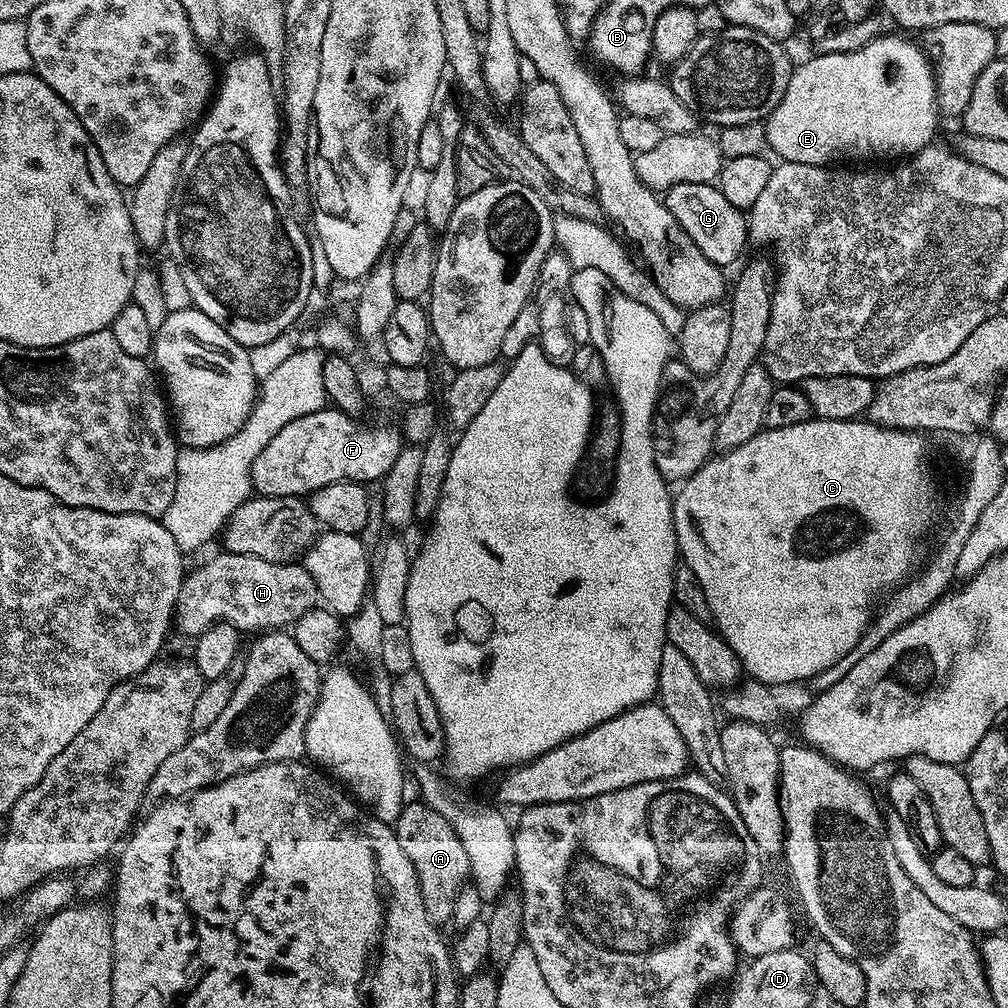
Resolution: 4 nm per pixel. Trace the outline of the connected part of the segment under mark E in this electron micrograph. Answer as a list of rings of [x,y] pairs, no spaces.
[[[881,34],[870,41],[862,50],[854,50],[850,54],[826,54],[825,56],[813,55],[813,60],[808,60],[804,65],[793,71],[790,82],[786,86],[786,94],[782,102],[769,116],[766,117],[767,147],[780,155],[779,159],[784,162],[802,162],[805,164],[831,165],[839,156],[849,156],[852,160],[868,160],[871,156],[877,156],[884,160],[887,156],[900,156],[896,158],[911,158],[923,148],[933,143],[932,135],[936,132],[936,120],[938,121],[938,109],[936,106],[936,78],[933,65],[926,55],[925,49],[919,43],[907,40],[904,36],[887,36]]]

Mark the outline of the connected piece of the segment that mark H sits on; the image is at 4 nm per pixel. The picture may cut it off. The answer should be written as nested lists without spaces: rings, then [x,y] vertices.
[[[224,550],[201,565],[185,575],[174,611],[175,631],[189,638],[201,636],[211,624],[218,623],[234,626],[242,634],[284,630],[317,607],[316,583],[303,563],[275,564]]]

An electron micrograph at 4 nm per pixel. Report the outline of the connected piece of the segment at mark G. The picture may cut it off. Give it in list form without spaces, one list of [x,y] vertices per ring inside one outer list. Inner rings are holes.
[[[715,183],[676,184],[663,193],[662,199],[670,214],[674,214],[680,229],[691,237],[694,246],[698,246],[710,262],[721,266],[732,264],[750,244],[745,213],[726,202],[726,194],[722,194]]]

